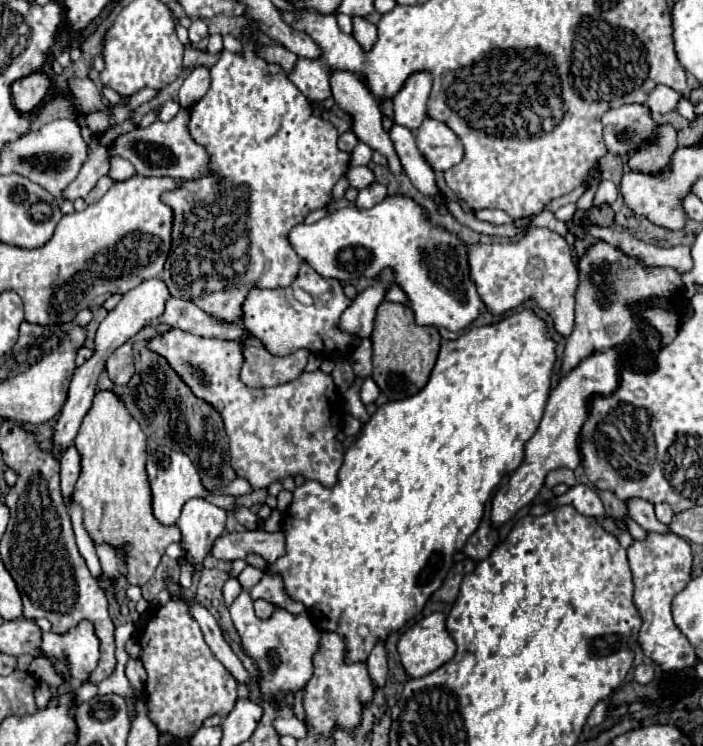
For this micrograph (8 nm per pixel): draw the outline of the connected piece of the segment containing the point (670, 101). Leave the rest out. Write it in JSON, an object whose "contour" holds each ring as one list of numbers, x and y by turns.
{"contour":[[657,85,651,93,649,93,649,99,647,99,647,107,653,111,653,113,659,113,659,115,665,115,669,111,673,111,679,103,681,95,677,91,673,91,671,87,667,85]]}

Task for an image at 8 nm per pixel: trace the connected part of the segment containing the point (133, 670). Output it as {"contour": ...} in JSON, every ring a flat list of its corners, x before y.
{"contour":[[129,659,129,661,127,661,127,665,125,665,125,675,127,675,129,683,131,683,135,689,143,691,145,681,147,681,147,673,145,673,145,669,143,669,143,665,141,665,139,659]]}

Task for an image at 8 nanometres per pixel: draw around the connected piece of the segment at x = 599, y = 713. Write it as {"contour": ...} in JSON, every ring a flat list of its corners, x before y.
{"contour":[[599,701,599,705,595,705,595,709,591,711,591,715,589,715,589,719,587,719,587,725,589,725,589,727,595,727,595,725,603,723,605,713,607,713,607,705,605,705,605,701]]}

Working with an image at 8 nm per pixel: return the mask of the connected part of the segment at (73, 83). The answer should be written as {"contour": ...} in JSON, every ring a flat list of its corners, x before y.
{"contour":[[69,77,67,83,69,83,69,89,71,89,71,95,79,101,81,113,95,113,95,109,111,109,109,105,103,103,93,81]]}

